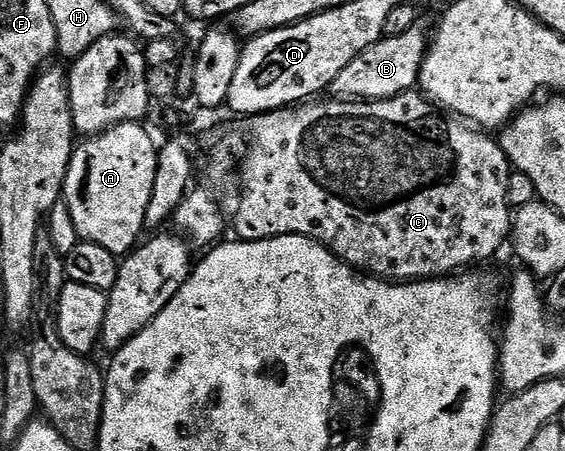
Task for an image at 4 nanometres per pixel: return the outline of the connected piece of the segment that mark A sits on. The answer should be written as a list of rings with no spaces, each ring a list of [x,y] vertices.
[[[141,122],[121,123],[108,129],[103,135],[87,138],[83,147],[82,144],[75,146],[66,174],[64,202],[72,213],[72,219],[76,221],[79,236],[87,243],[104,245],[104,249],[119,257],[129,255],[139,246],[143,238],[142,231],[146,227],[148,203],[152,201],[152,189],[156,185],[159,148],[156,143],[154,147],[153,137],[142,126]]]

